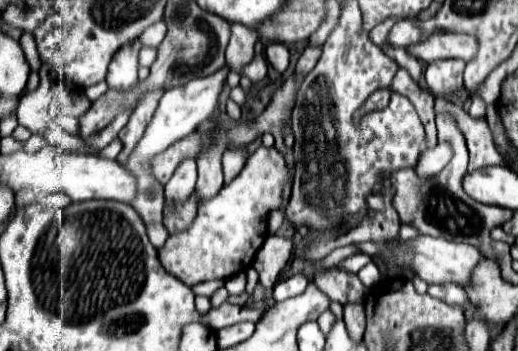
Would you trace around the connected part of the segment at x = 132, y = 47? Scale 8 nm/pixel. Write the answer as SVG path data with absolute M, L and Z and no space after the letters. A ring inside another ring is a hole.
M132 39L120 47L110 63L106 83L110 89L120 93L130 93L138 83L138 53L142 49L140 39Z

